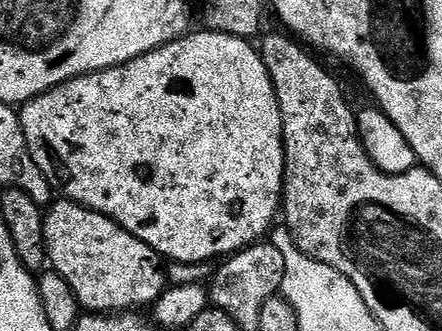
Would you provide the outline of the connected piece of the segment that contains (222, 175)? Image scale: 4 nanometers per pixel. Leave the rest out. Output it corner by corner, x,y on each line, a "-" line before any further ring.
199,31
179,36
177,40
171,40
161,48
142,54
122,66
68,80
49,92
28,100
19,109
22,130
30,146
30,158
34,158
38,170
44,172
44,177
53,189
58,190
63,199
72,200
83,208
89,208
110,218
115,224
122,226
122,230
146,242
146,246
154,249
165,261
176,264
208,264
213,262
212,260
219,261
248,248
251,244
263,241
277,223
284,199
282,114
278,110
278,98
274,94
270,74
259,51
242,38
234,38
221,32

